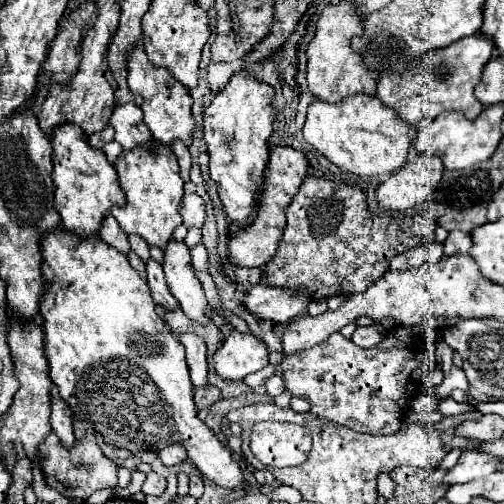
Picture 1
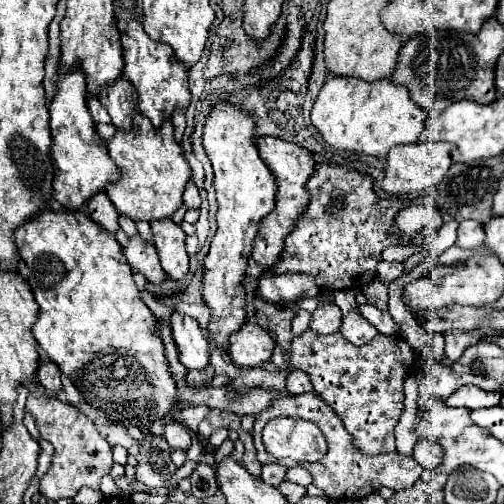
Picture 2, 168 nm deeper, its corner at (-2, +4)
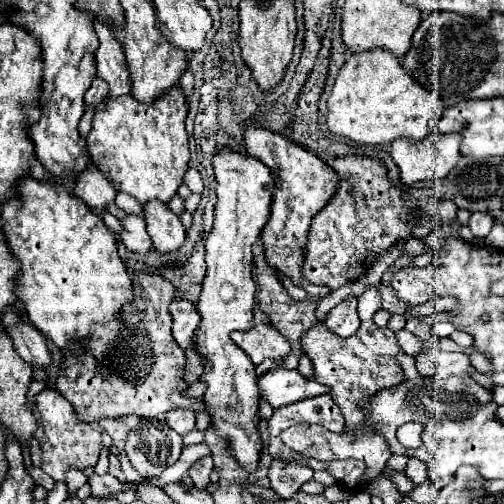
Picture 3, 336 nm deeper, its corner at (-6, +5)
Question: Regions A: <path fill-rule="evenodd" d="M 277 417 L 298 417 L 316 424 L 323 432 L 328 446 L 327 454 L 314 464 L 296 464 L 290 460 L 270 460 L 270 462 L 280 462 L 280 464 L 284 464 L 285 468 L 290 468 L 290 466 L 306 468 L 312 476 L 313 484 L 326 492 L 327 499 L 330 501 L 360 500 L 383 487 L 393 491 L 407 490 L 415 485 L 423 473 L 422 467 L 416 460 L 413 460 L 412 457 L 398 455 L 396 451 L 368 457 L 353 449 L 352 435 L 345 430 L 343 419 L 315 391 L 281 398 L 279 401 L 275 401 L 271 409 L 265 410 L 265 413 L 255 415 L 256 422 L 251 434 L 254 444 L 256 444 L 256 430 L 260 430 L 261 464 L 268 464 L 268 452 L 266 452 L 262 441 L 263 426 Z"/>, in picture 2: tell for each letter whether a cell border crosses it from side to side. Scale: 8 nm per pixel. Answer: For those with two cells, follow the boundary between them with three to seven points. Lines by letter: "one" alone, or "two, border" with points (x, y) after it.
A: one

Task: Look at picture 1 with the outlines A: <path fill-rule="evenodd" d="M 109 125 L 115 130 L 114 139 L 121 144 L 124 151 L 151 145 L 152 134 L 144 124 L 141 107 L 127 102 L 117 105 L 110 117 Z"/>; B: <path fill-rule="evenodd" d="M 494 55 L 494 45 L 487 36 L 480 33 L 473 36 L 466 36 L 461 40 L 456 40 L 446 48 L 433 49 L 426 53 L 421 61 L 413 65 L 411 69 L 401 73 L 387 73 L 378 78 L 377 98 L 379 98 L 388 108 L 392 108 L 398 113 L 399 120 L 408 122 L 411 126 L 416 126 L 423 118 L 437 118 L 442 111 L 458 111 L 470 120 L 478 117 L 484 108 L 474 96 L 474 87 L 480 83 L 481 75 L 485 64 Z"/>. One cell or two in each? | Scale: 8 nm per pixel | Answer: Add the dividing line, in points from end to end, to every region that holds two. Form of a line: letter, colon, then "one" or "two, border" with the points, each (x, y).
A: one
B: one

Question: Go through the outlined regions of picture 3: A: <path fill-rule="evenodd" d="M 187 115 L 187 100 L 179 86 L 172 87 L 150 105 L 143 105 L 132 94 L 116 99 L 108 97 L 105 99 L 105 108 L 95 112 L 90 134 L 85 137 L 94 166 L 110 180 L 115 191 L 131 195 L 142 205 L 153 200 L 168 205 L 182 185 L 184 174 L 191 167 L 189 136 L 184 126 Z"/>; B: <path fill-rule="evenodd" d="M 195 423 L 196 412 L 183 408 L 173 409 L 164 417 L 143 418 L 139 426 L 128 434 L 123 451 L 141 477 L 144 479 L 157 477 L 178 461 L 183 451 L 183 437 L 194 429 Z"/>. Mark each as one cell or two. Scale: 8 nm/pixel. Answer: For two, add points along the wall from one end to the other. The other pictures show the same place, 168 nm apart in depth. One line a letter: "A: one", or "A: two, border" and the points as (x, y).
A: one
B: two, border (164, 417), (164, 420), (182, 437)

